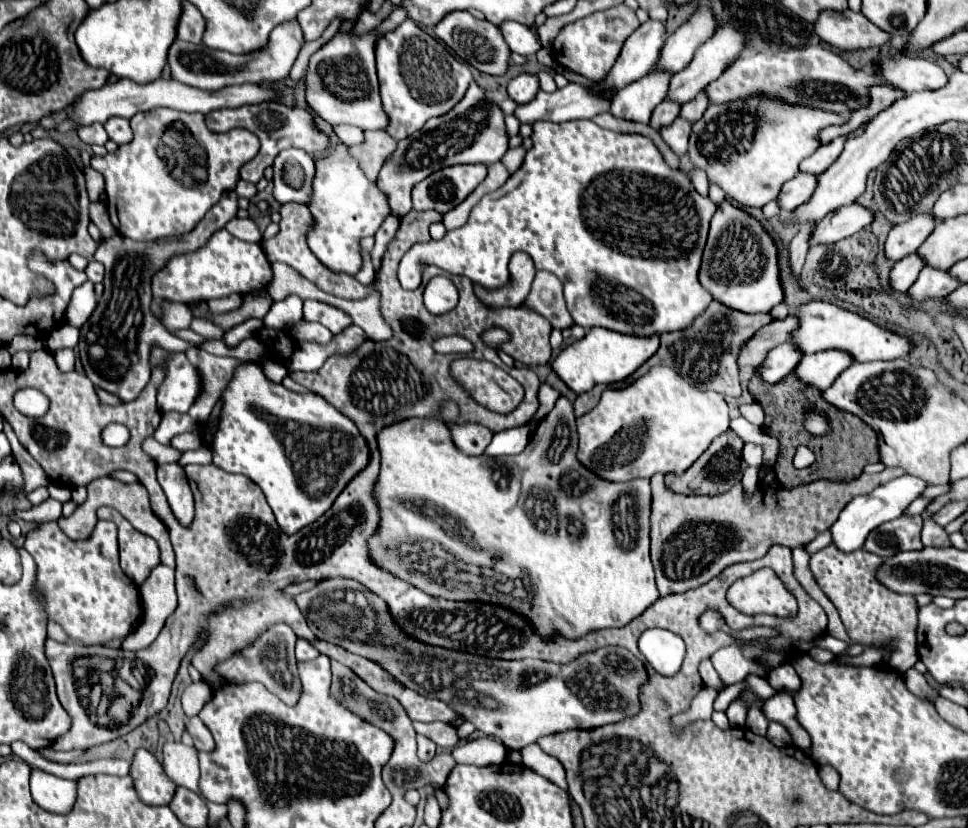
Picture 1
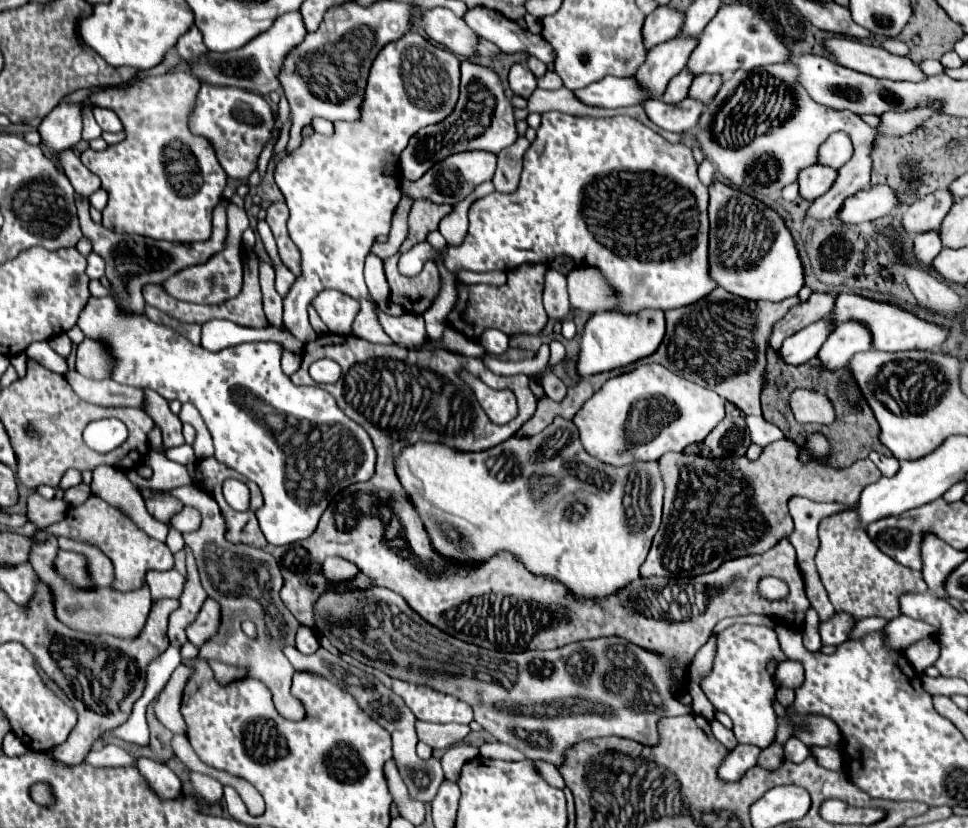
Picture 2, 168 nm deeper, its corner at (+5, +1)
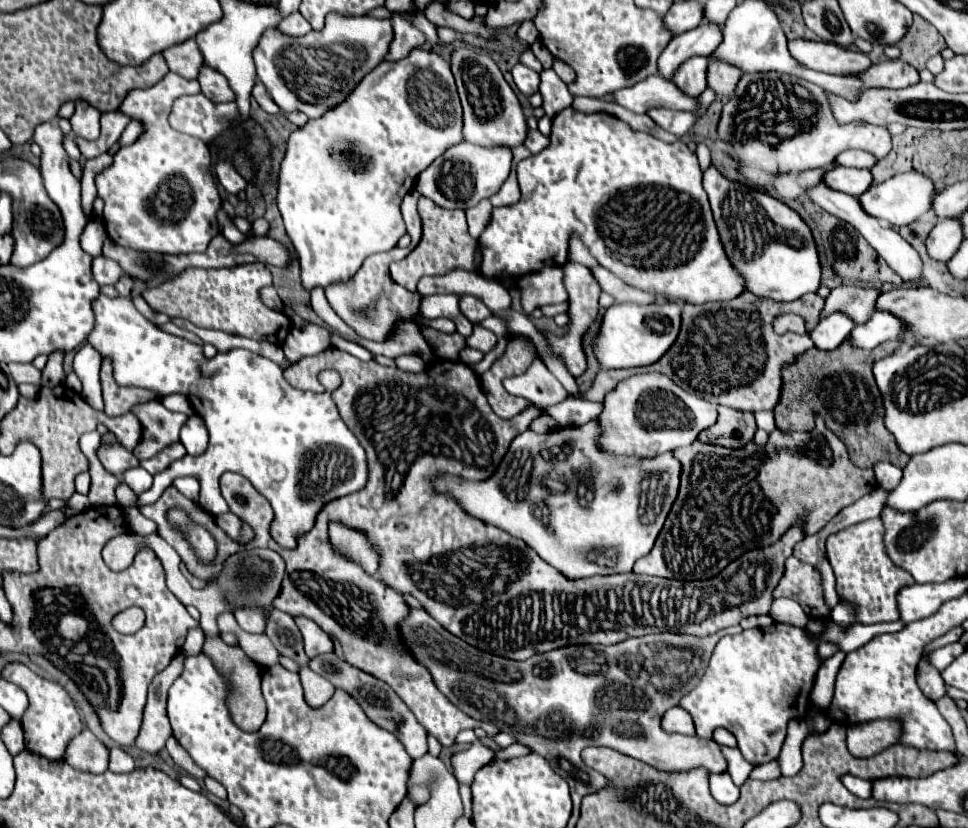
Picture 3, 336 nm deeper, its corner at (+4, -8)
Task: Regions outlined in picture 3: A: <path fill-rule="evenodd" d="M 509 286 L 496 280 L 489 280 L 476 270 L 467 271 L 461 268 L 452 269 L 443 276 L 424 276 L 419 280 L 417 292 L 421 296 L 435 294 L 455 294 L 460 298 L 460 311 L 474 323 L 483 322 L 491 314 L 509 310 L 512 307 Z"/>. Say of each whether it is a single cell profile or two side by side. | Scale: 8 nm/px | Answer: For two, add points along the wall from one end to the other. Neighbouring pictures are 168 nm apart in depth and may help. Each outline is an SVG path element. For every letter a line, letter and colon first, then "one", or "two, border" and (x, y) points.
A: two, border (459, 297), (466, 294), (475, 295), (492, 313)

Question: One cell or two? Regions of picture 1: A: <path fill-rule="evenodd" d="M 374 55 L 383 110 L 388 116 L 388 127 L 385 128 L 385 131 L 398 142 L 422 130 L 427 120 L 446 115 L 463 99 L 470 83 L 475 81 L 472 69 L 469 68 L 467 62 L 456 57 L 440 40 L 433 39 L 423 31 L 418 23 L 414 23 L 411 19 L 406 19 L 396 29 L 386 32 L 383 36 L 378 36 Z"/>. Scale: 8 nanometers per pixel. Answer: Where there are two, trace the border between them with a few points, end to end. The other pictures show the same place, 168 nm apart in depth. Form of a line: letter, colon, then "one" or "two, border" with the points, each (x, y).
A: one

